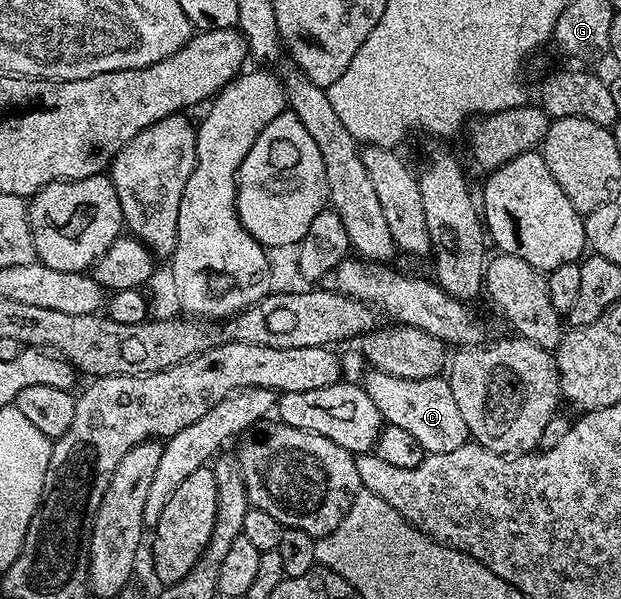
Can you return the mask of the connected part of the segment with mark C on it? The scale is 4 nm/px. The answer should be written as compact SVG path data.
M372 370L369 373L369 376L362 380L362 387L368 391L370 398L374 398L374 406L378 406L381 416L387 423L398 426L401 430L407 430L424 447L425 453L458 450L458 446L469 443L466 421L462 419L462 413L458 410L458 402L454 402L454 394L443 375L431 376L425 380L403 380L394 378L385 372Z

